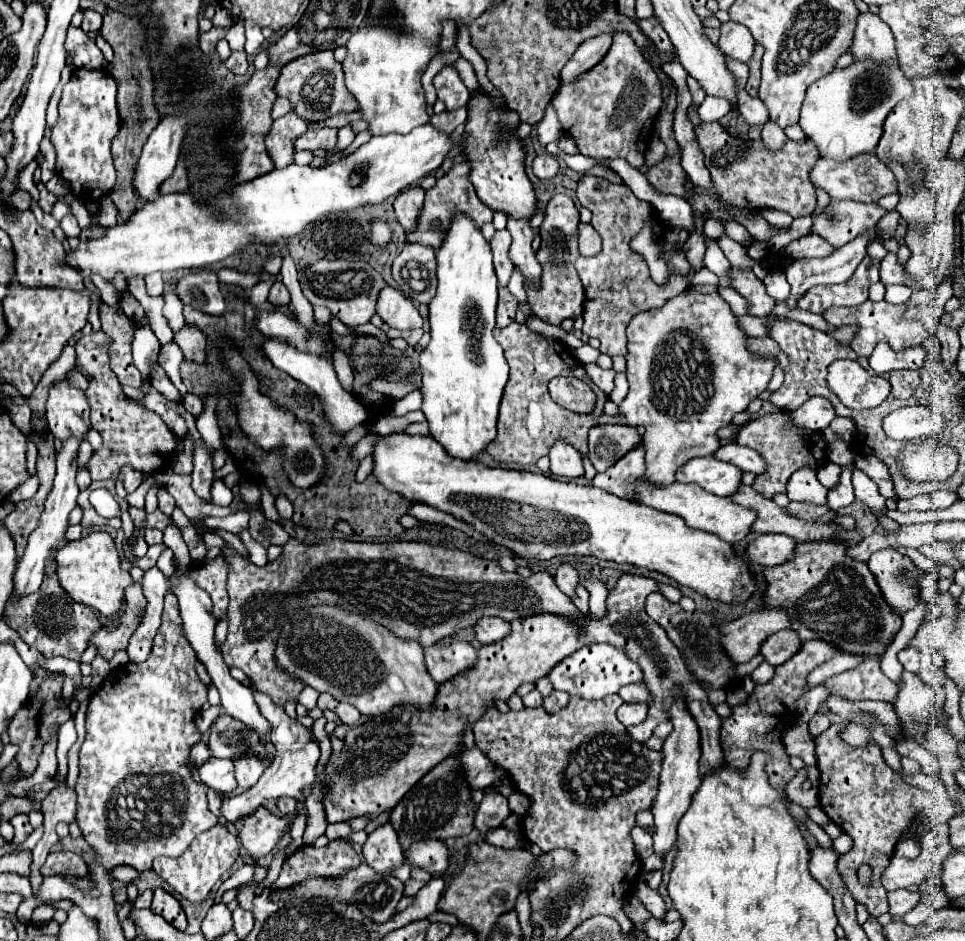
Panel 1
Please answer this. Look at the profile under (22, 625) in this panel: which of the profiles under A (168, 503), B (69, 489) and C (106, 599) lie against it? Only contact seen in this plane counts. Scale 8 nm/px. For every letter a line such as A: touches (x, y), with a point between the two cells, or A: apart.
A: apart
B: touches (41, 582)
C: touches (66, 591)

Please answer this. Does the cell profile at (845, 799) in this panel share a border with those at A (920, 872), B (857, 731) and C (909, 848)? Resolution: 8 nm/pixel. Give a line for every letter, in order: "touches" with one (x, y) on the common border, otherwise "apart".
A: touches (882, 873)
B: touches (848, 743)
C: touches (894, 847)

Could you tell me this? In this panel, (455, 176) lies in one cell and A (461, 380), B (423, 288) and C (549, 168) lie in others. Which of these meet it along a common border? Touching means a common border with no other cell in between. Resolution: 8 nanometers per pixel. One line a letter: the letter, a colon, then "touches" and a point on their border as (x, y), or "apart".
A: touches (450, 221)
B: touches (422, 244)
C: apart

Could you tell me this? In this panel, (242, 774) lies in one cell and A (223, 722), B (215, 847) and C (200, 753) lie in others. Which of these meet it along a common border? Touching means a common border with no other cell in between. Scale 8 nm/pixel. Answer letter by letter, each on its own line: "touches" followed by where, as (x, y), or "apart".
A: touches (254, 756)
B: apart
C: apart

